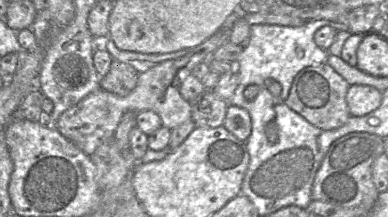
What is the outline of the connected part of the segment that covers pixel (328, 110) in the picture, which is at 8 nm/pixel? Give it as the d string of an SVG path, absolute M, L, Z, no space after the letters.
M327 63L308 66L295 76L285 103L313 126L322 130L335 130L343 126L351 116L346 102L349 86Z

